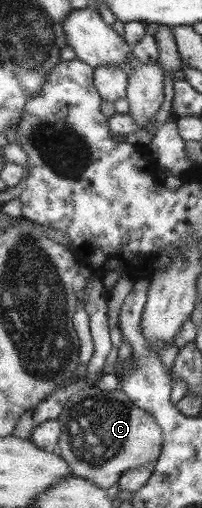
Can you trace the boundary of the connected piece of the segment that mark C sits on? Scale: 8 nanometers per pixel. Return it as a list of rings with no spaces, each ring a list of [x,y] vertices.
[[[87,386],[71,395],[58,419],[62,424],[62,436],[58,444],[60,455],[68,462],[70,471],[75,477],[90,480],[105,490],[118,484],[123,473],[155,463],[161,456],[164,443],[162,428],[155,417],[139,408],[122,388],[103,391],[98,386]]]

